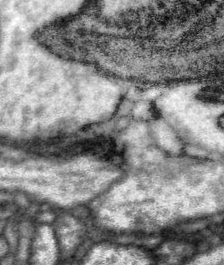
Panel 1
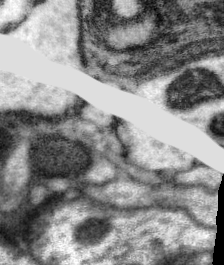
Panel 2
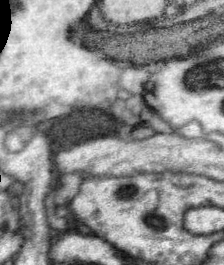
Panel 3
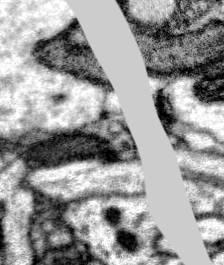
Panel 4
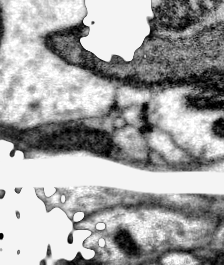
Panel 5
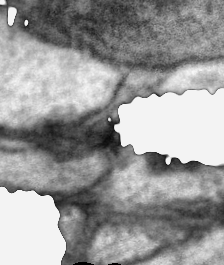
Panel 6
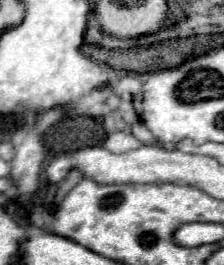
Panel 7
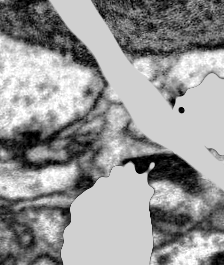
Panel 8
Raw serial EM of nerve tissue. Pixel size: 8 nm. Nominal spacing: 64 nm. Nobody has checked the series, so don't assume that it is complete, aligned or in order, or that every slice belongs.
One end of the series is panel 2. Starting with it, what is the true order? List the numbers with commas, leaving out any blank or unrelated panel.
2, 7, 3, 4, 5, 1, 6, 8

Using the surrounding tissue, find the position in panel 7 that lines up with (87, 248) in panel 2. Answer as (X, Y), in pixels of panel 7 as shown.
(106, 219)

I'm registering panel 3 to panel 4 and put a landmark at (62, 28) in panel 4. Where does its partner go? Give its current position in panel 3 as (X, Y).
(79, 7)

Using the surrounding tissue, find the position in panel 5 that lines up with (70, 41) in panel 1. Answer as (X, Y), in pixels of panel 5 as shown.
(69, 45)

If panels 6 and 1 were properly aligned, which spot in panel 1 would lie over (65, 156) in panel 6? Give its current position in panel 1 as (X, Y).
(66, 169)

